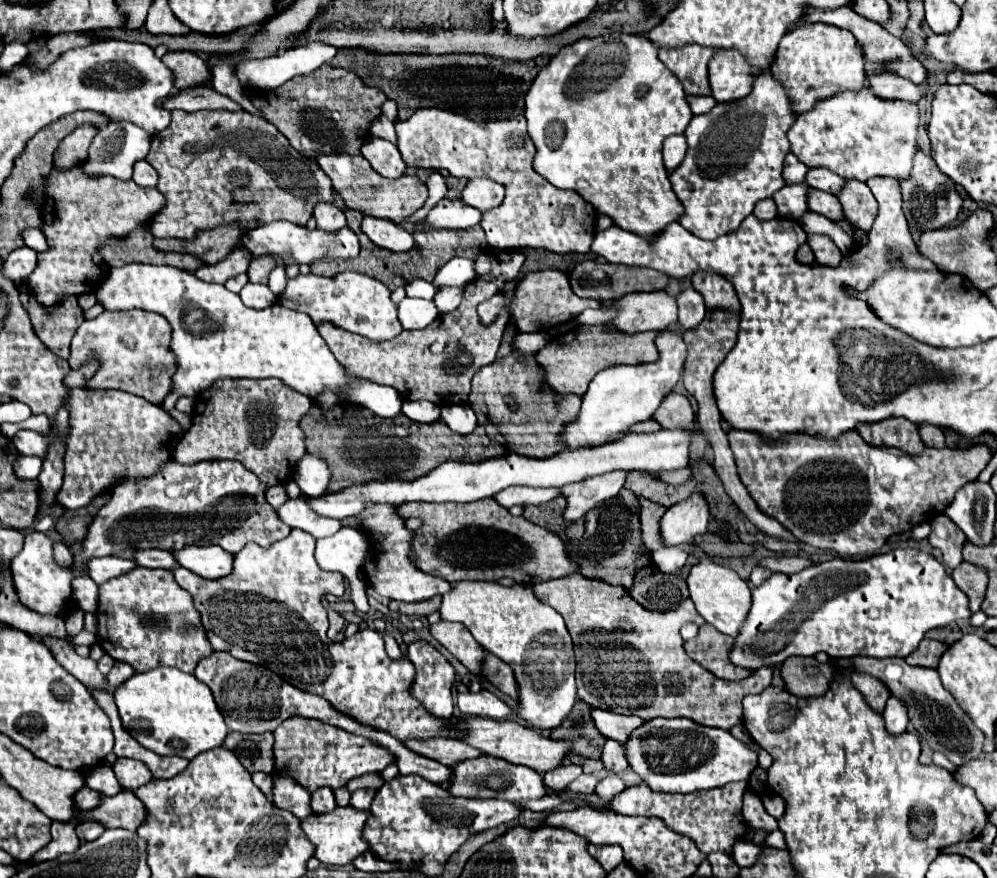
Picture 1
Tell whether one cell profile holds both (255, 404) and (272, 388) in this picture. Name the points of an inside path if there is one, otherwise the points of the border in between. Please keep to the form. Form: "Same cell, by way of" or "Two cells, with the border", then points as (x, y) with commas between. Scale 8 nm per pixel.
Same cell, by way of (264, 404)

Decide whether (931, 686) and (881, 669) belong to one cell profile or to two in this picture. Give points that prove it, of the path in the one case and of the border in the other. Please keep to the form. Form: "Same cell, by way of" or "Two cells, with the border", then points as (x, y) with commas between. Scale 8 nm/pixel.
Same cell, by way of (907, 669), (900, 662), (884, 662)

